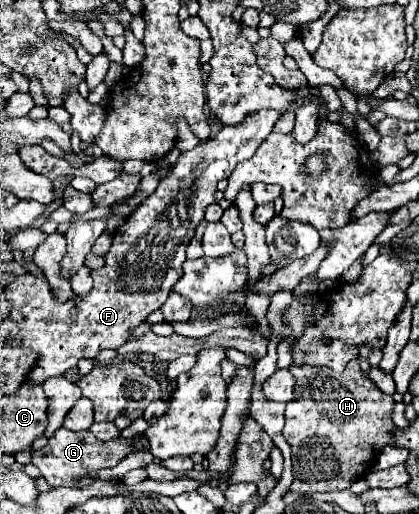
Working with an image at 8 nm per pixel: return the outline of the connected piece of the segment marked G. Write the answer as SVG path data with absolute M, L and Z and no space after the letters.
M60 428L52 438L48 438L48 444L36 452L32 452L32 464L40 468L42 476L46 482L56 488L56 486L68 486L74 488L78 486L82 476L92 476L96 478L100 468L112 468L116 466L122 458L126 458L130 452L138 452L134 446L134 438L116 438L116 440L96 440L96 436L90 430L84 432L72 432L66 428Z

